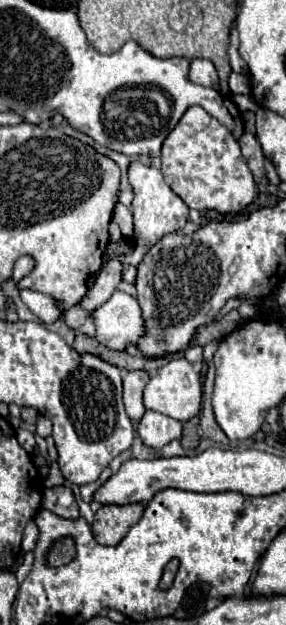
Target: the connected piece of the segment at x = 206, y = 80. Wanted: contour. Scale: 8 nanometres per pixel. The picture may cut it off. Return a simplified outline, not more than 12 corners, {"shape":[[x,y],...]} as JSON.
{"shape":[[192,59],[188,77],[218,89],[216,67],[208,59]]}

